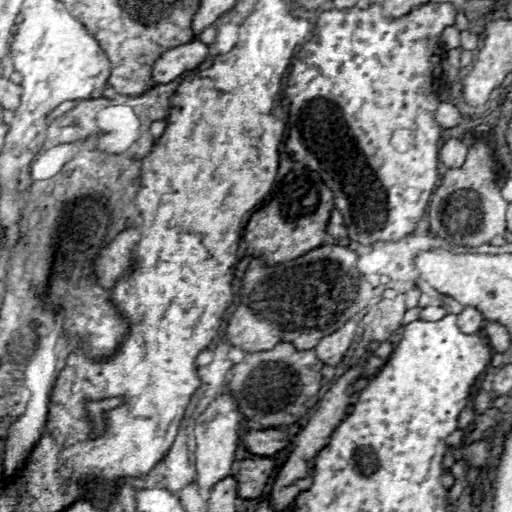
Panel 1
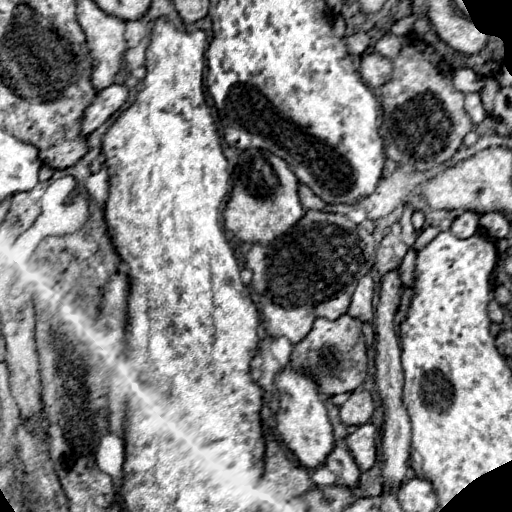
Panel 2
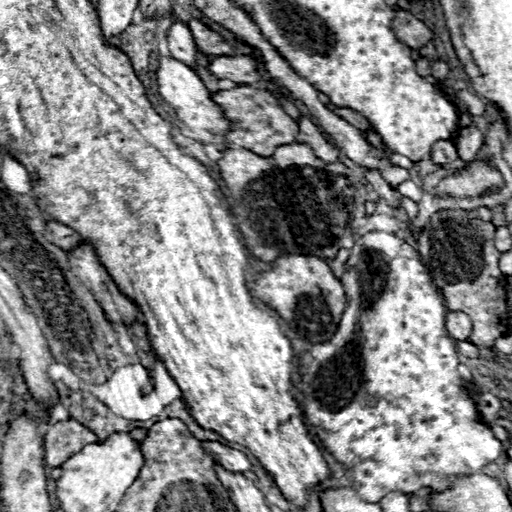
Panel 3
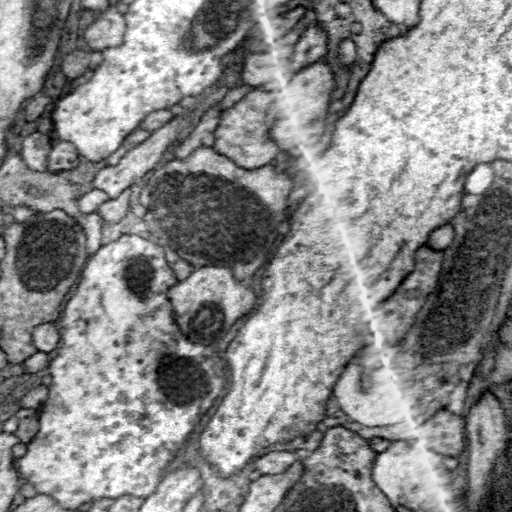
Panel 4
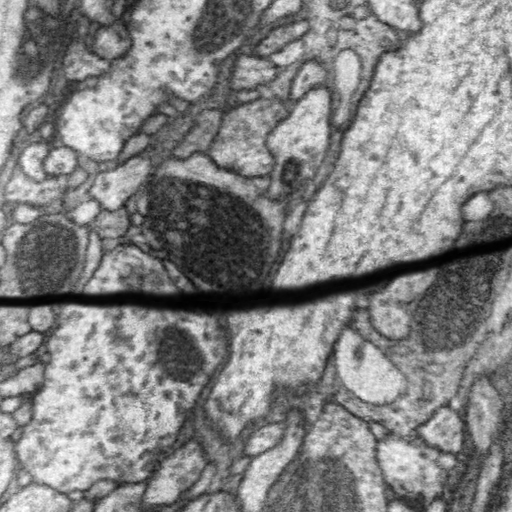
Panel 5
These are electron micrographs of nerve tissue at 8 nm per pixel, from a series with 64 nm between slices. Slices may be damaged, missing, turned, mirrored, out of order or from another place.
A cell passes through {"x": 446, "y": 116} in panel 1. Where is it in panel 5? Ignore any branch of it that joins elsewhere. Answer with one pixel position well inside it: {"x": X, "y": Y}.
{"x": 24, "y": 346}

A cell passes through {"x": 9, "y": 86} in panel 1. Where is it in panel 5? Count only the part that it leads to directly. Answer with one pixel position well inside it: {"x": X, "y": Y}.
{"x": 446, "y": 431}

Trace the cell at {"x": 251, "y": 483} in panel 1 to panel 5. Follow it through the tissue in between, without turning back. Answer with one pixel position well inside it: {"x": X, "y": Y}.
{"x": 278, "y": 38}

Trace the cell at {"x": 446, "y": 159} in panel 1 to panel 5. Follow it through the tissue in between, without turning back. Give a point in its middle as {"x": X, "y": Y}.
{"x": 42, "y": 318}

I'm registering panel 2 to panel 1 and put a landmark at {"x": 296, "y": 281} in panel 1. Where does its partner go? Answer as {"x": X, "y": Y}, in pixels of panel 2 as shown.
{"x": 301, "y": 259}

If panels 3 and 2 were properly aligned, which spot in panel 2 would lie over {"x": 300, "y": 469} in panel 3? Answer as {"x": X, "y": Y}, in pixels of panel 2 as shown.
{"x": 180, "y": 64}

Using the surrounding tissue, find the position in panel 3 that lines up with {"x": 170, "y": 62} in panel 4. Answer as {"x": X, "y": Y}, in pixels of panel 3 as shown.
{"x": 341, "y": 60}

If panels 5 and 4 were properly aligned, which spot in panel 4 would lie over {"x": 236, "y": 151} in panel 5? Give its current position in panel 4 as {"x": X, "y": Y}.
{"x": 236, "y": 141}

